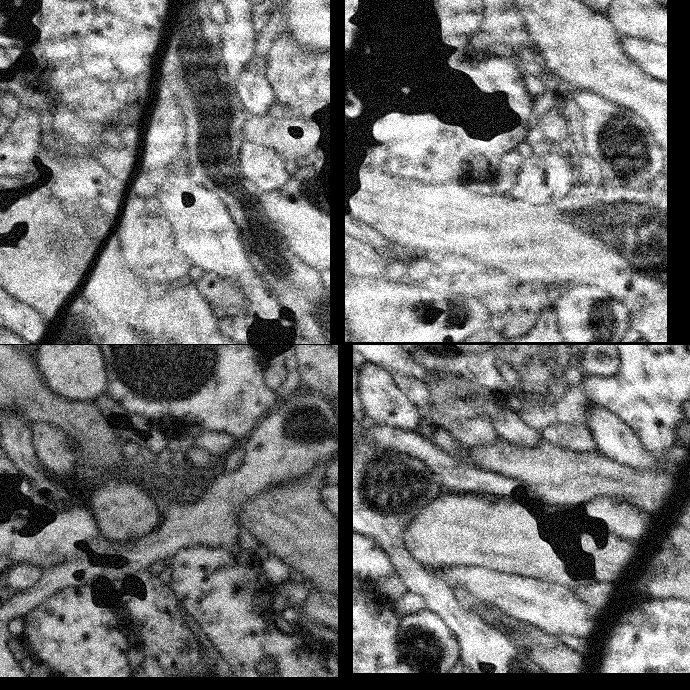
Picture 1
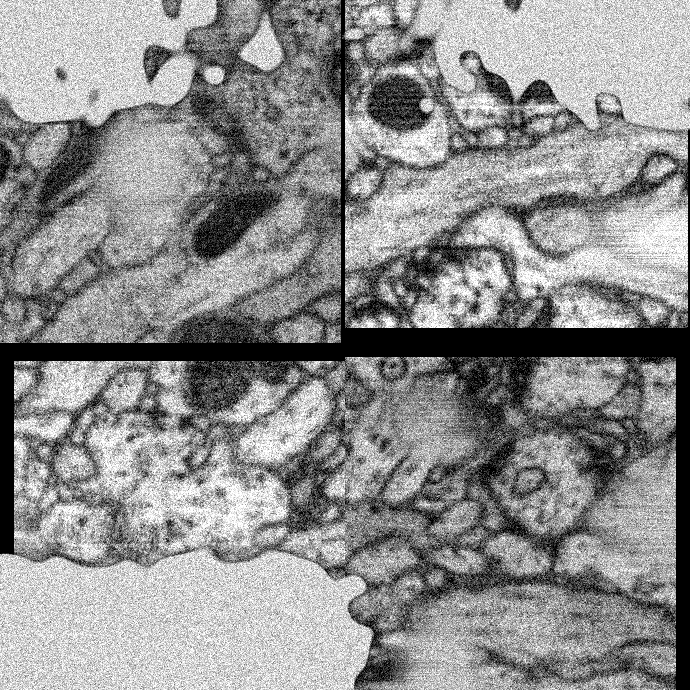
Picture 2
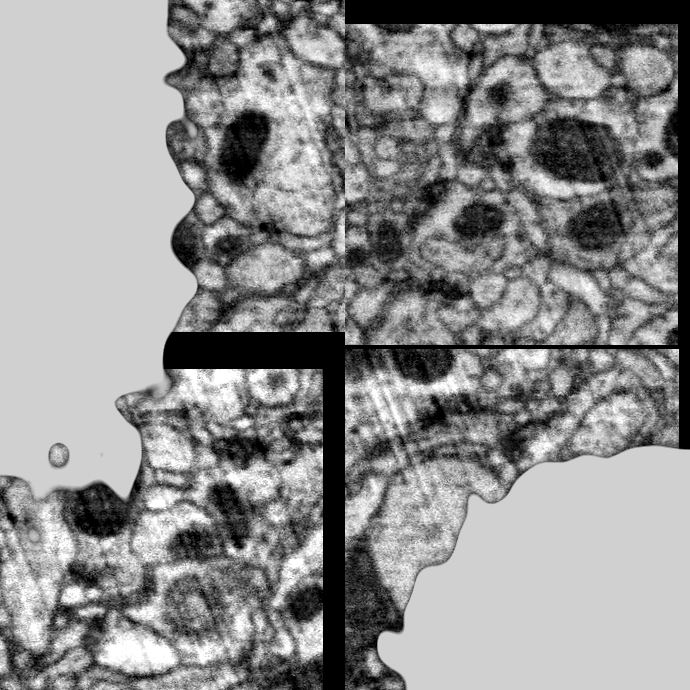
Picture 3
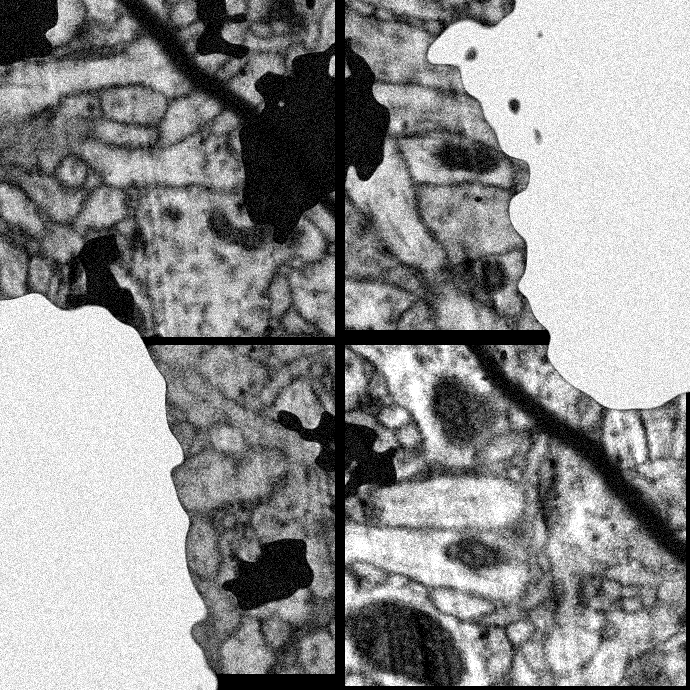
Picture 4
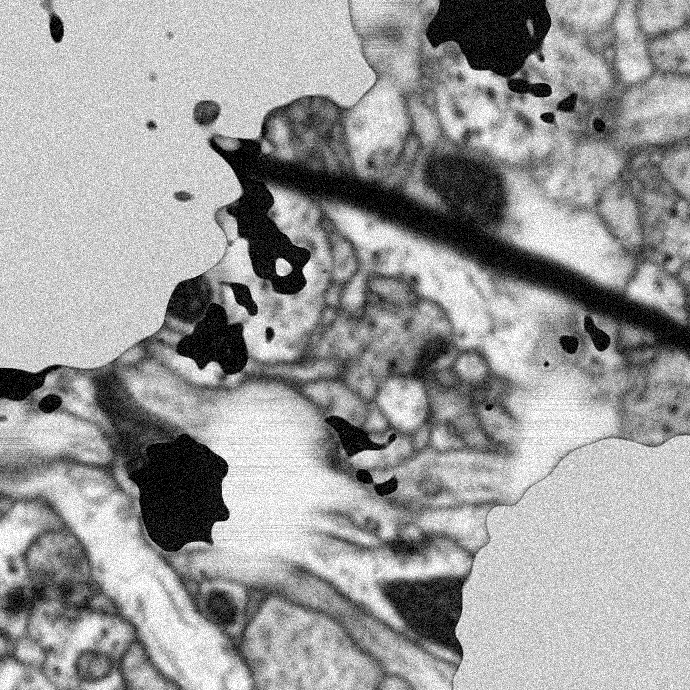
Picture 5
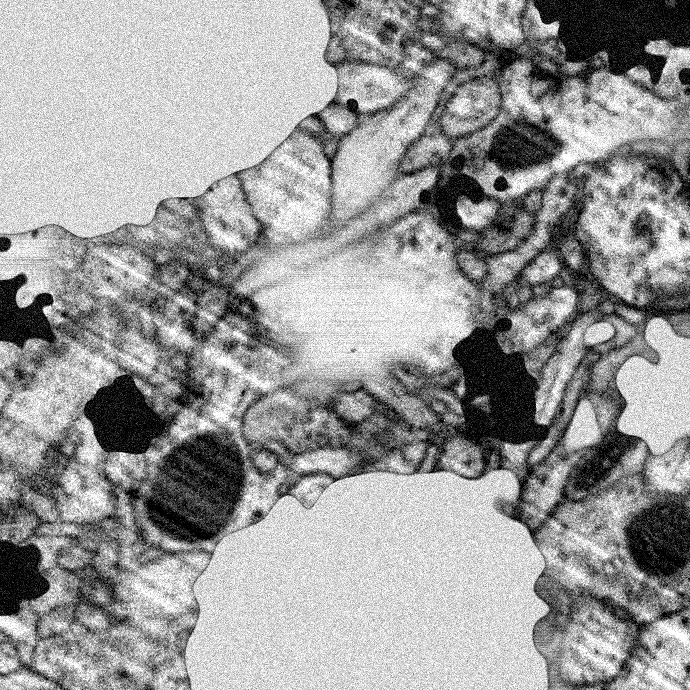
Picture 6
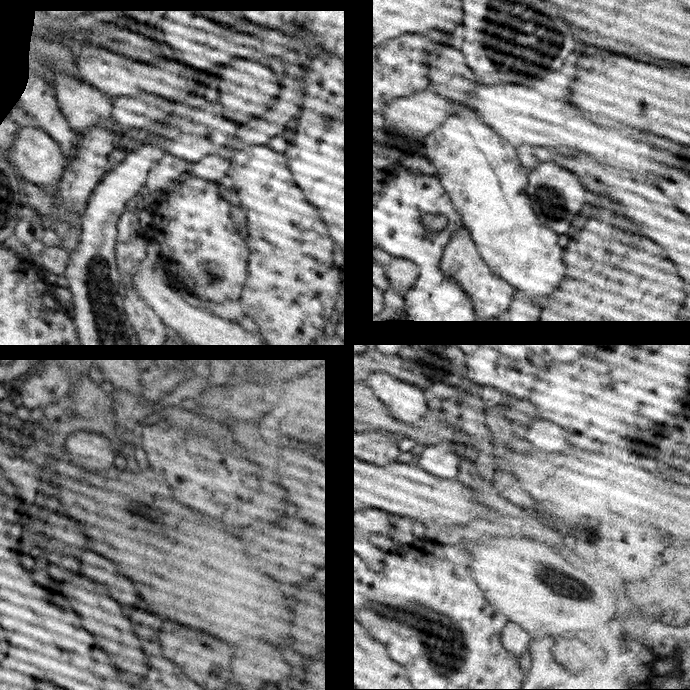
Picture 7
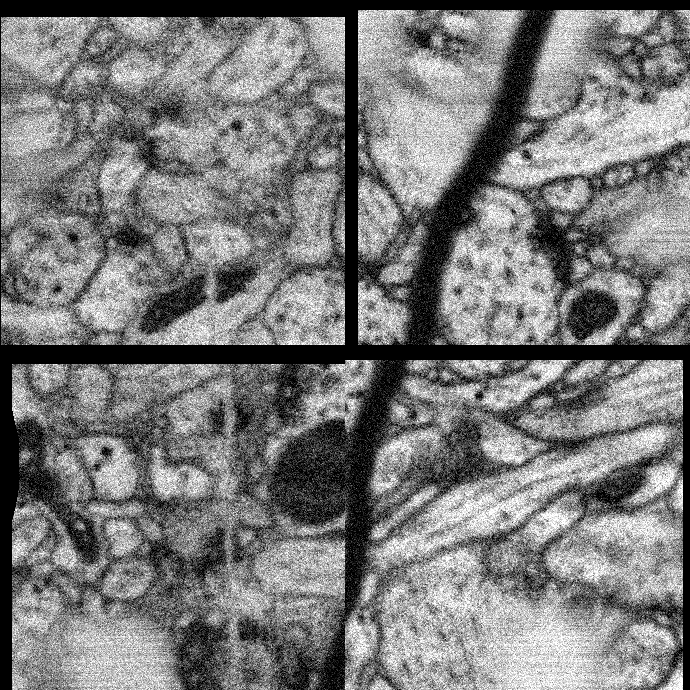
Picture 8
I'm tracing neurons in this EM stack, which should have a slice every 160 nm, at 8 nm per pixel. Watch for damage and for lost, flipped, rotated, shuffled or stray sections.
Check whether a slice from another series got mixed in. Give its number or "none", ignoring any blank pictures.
3

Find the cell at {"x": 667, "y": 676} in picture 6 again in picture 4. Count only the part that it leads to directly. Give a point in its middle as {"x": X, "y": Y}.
{"x": 366, "y": 314}

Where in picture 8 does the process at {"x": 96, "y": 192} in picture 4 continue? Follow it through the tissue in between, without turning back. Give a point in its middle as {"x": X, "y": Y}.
{"x": 572, "y": 195}

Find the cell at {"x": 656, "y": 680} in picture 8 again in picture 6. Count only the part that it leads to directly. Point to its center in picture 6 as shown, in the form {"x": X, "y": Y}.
{"x": 596, "y": 645}

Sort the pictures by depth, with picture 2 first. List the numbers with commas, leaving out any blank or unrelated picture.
2, 1, 7, 5, 4, 8, 6

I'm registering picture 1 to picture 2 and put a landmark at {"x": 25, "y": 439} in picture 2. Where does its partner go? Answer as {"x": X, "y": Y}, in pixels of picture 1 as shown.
{"x": 599, "y": 100}

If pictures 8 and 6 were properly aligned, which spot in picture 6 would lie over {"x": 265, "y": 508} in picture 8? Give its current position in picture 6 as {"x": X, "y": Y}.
{"x": 159, "y": 522}

